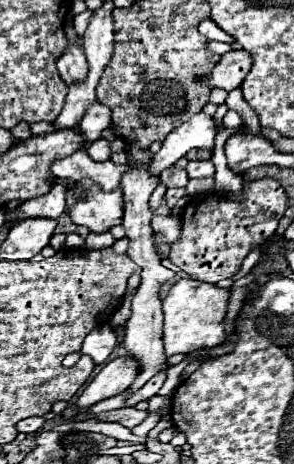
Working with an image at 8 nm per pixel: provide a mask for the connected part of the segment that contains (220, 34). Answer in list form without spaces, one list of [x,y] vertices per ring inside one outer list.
[[[203,19],[203,23],[199,23],[199,33],[205,35],[207,39],[213,39],[213,41],[225,41],[225,43],[233,43],[233,37],[227,35],[221,27],[215,25],[213,19]]]

